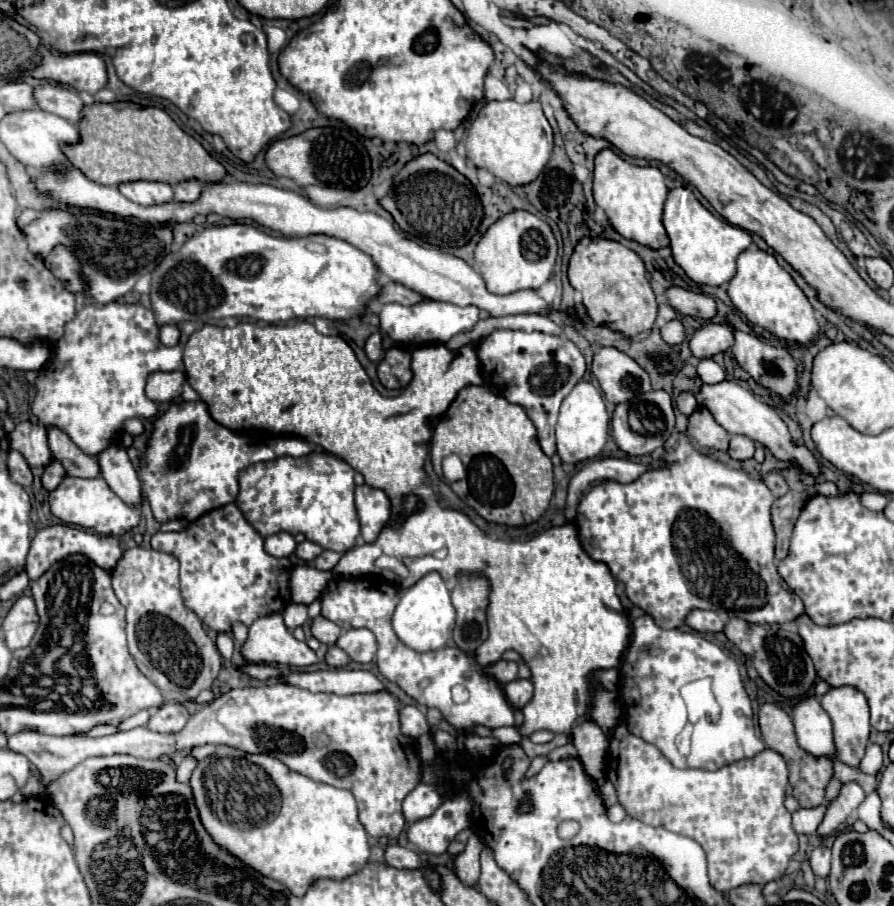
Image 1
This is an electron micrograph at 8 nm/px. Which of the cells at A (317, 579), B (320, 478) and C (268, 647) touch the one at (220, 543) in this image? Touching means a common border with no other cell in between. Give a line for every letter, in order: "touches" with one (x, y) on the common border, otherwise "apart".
A: touches (288, 584)
B: touches (248, 521)
C: touches (265, 615)

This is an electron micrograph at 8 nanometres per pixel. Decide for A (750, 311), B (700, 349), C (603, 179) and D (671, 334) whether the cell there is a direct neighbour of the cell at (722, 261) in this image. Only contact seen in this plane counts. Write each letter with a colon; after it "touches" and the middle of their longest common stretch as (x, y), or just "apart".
A: touches (735, 263)
B: apart
C: touches (662, 221)
D: apart

